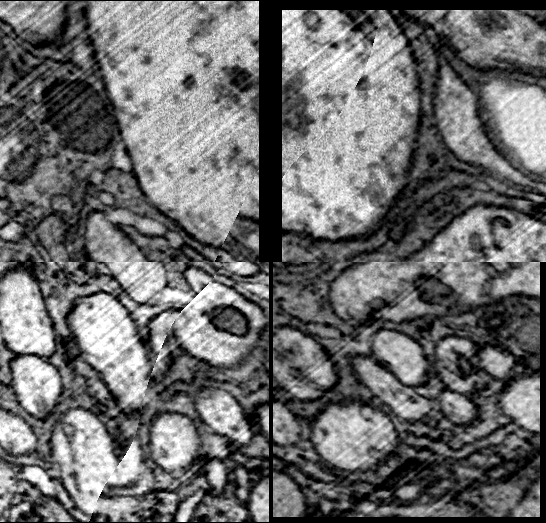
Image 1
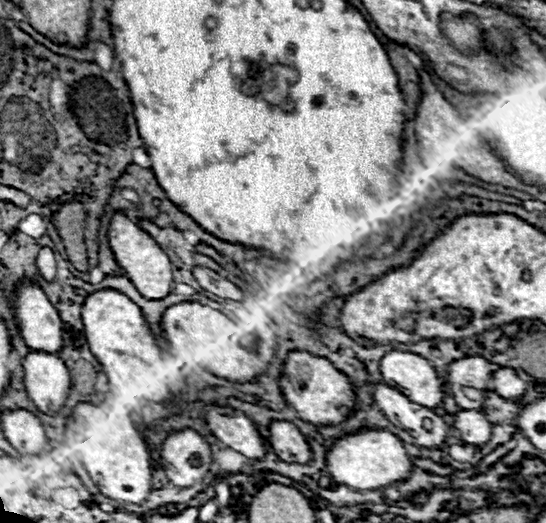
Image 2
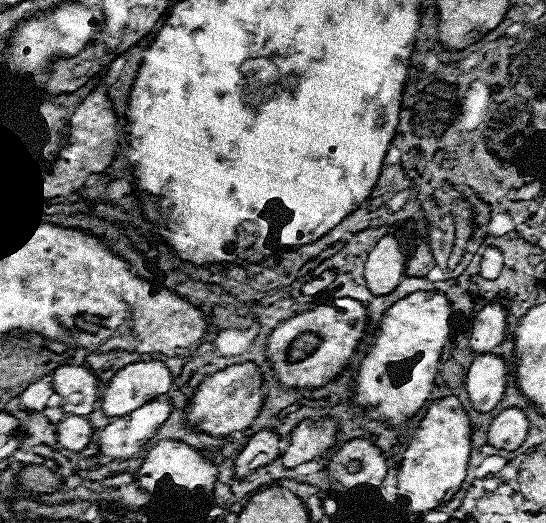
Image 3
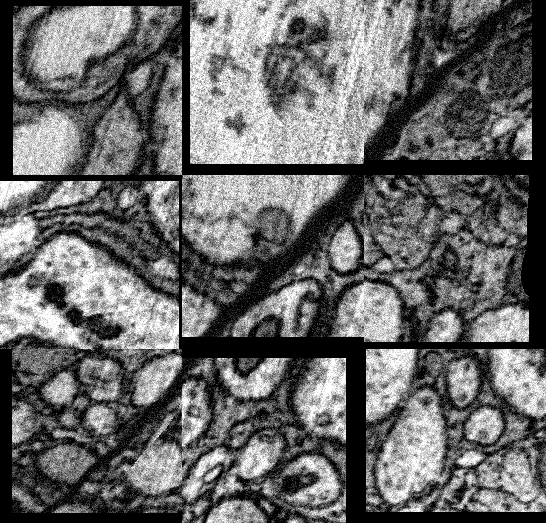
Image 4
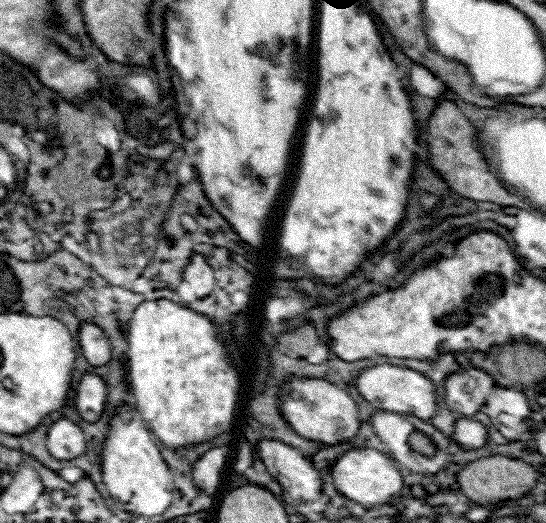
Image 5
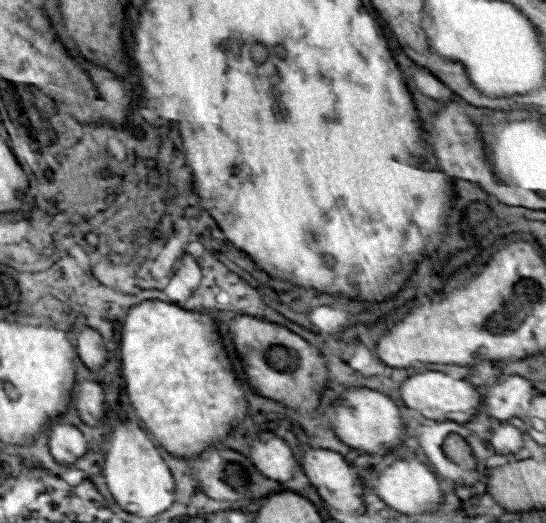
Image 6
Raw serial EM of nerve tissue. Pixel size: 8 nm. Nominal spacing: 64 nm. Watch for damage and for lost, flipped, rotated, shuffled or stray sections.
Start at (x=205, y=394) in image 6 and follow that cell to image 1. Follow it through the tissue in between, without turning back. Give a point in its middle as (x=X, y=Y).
(x=104, y=329)

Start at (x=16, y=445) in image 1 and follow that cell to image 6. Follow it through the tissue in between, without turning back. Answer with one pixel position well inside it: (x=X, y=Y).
(x=67, y=445)

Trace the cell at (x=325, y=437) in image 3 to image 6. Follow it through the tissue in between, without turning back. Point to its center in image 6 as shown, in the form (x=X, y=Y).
(x=274, y=457)

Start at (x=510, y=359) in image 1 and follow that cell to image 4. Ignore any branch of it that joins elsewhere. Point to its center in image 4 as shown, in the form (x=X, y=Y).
(x=61, y=388)

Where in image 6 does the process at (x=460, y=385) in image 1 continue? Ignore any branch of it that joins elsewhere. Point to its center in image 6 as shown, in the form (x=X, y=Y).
(x=510, y=400)

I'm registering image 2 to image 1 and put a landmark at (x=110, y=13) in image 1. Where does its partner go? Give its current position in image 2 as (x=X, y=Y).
(x=124, y=3)

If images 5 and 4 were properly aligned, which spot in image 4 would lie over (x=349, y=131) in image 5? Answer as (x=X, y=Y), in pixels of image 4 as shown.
(x=202, y=117)

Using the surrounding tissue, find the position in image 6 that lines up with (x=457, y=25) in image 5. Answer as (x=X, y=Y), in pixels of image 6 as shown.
(x=455, y=25)

